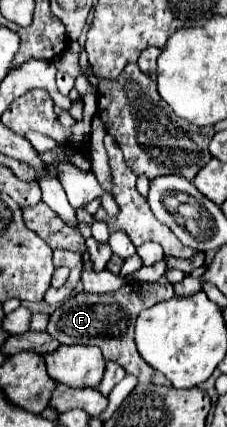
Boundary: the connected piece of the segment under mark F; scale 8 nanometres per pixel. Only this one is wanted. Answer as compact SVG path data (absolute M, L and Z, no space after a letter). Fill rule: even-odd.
M160 277L156 283L126 283L122 289L108 295L90 295L86 291L76 293L64 301L52 315L46 331L58 339L62 345L96 345L102 349L108 361L120 363L128 373L132 373L142 383L152 383L156 371L140 357L134 343L134 323L142 309L148 309L160 301L174 297L172 283Z

